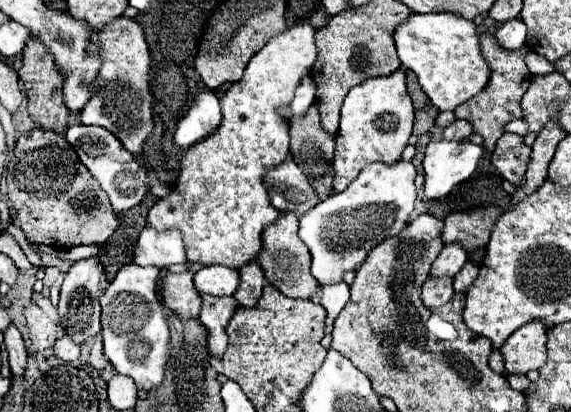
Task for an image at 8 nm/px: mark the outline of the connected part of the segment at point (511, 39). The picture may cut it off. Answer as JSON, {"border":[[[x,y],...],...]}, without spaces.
{"border":[[[509,20],[505,22],[497,32],[495,38],[499,40],[499,44],[507,50],[517,50],[521,46],[525,46],[527,39],[527,27],[521,20]]]}

